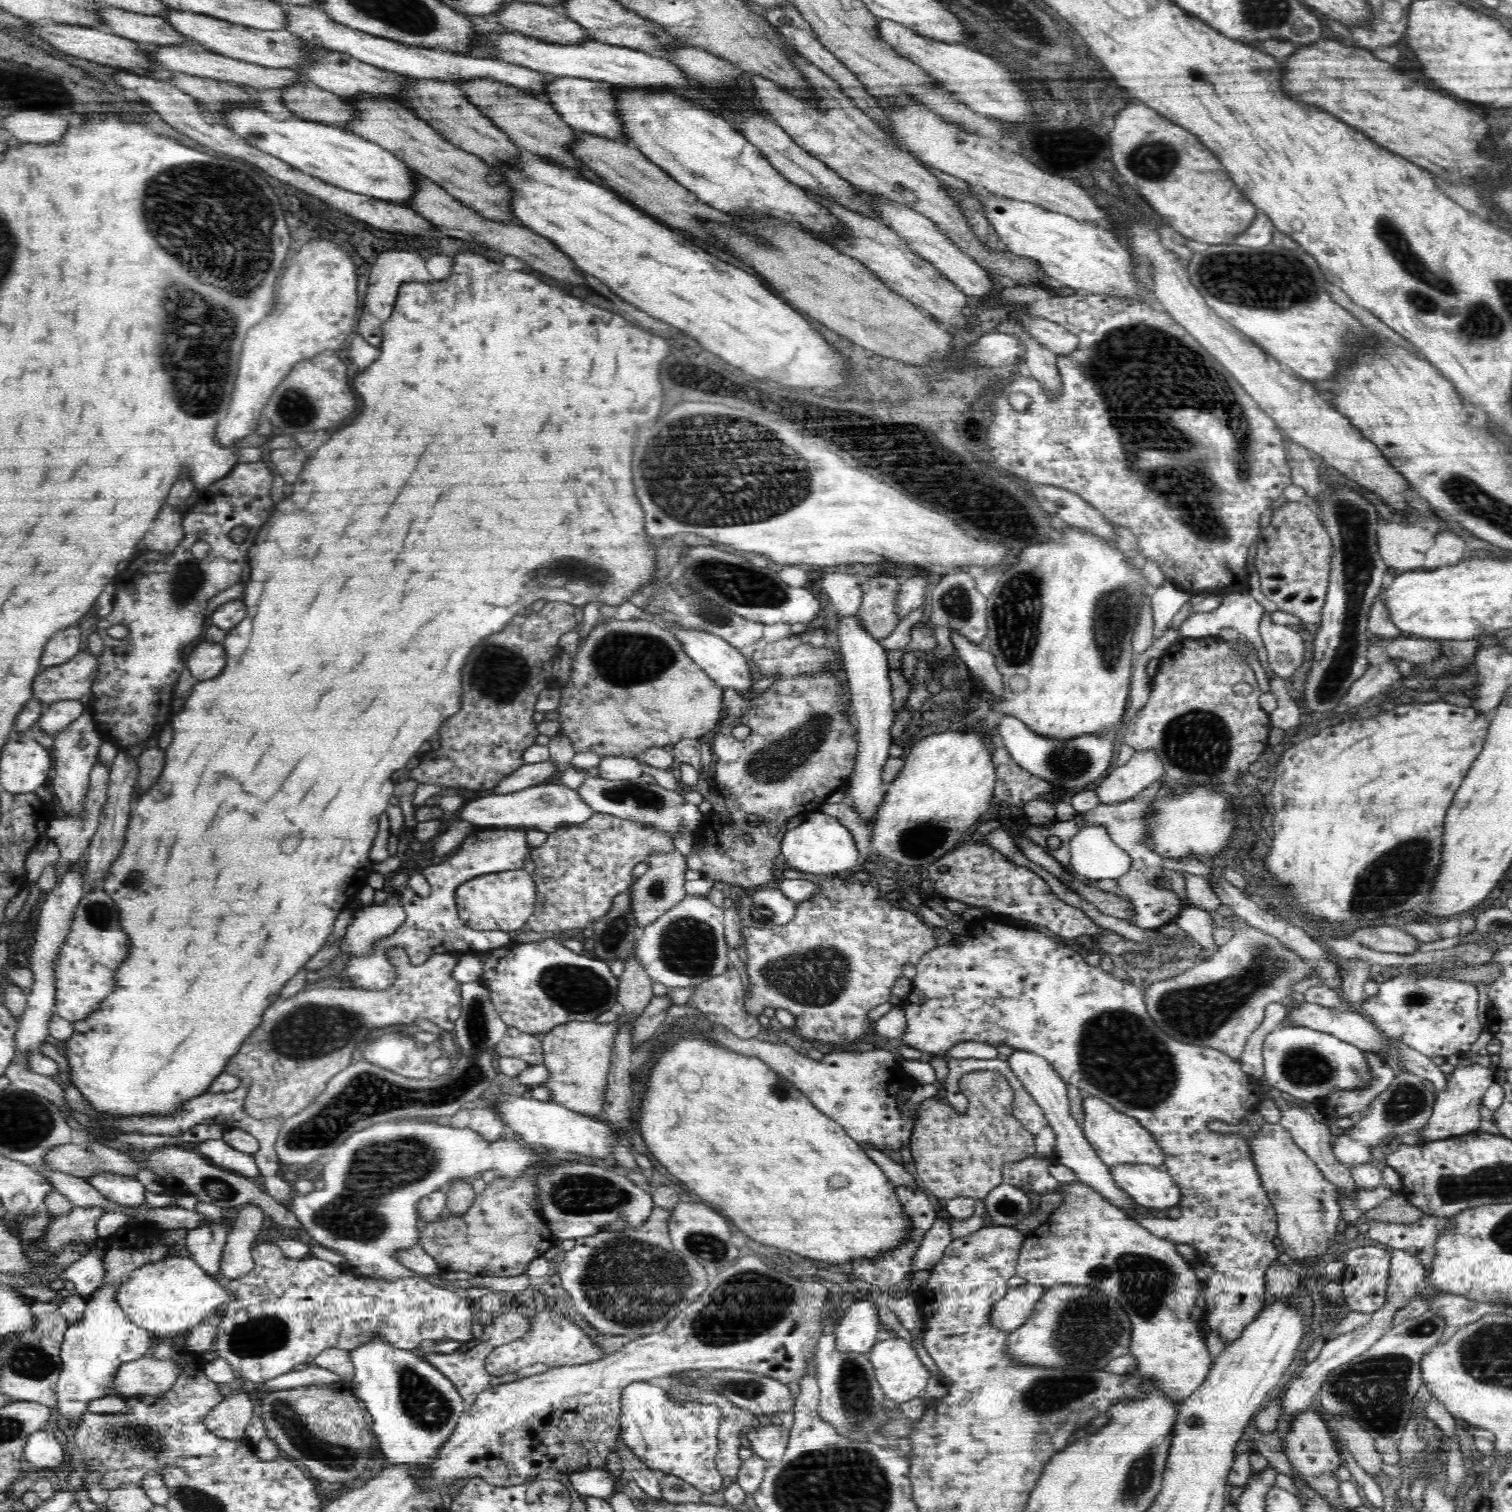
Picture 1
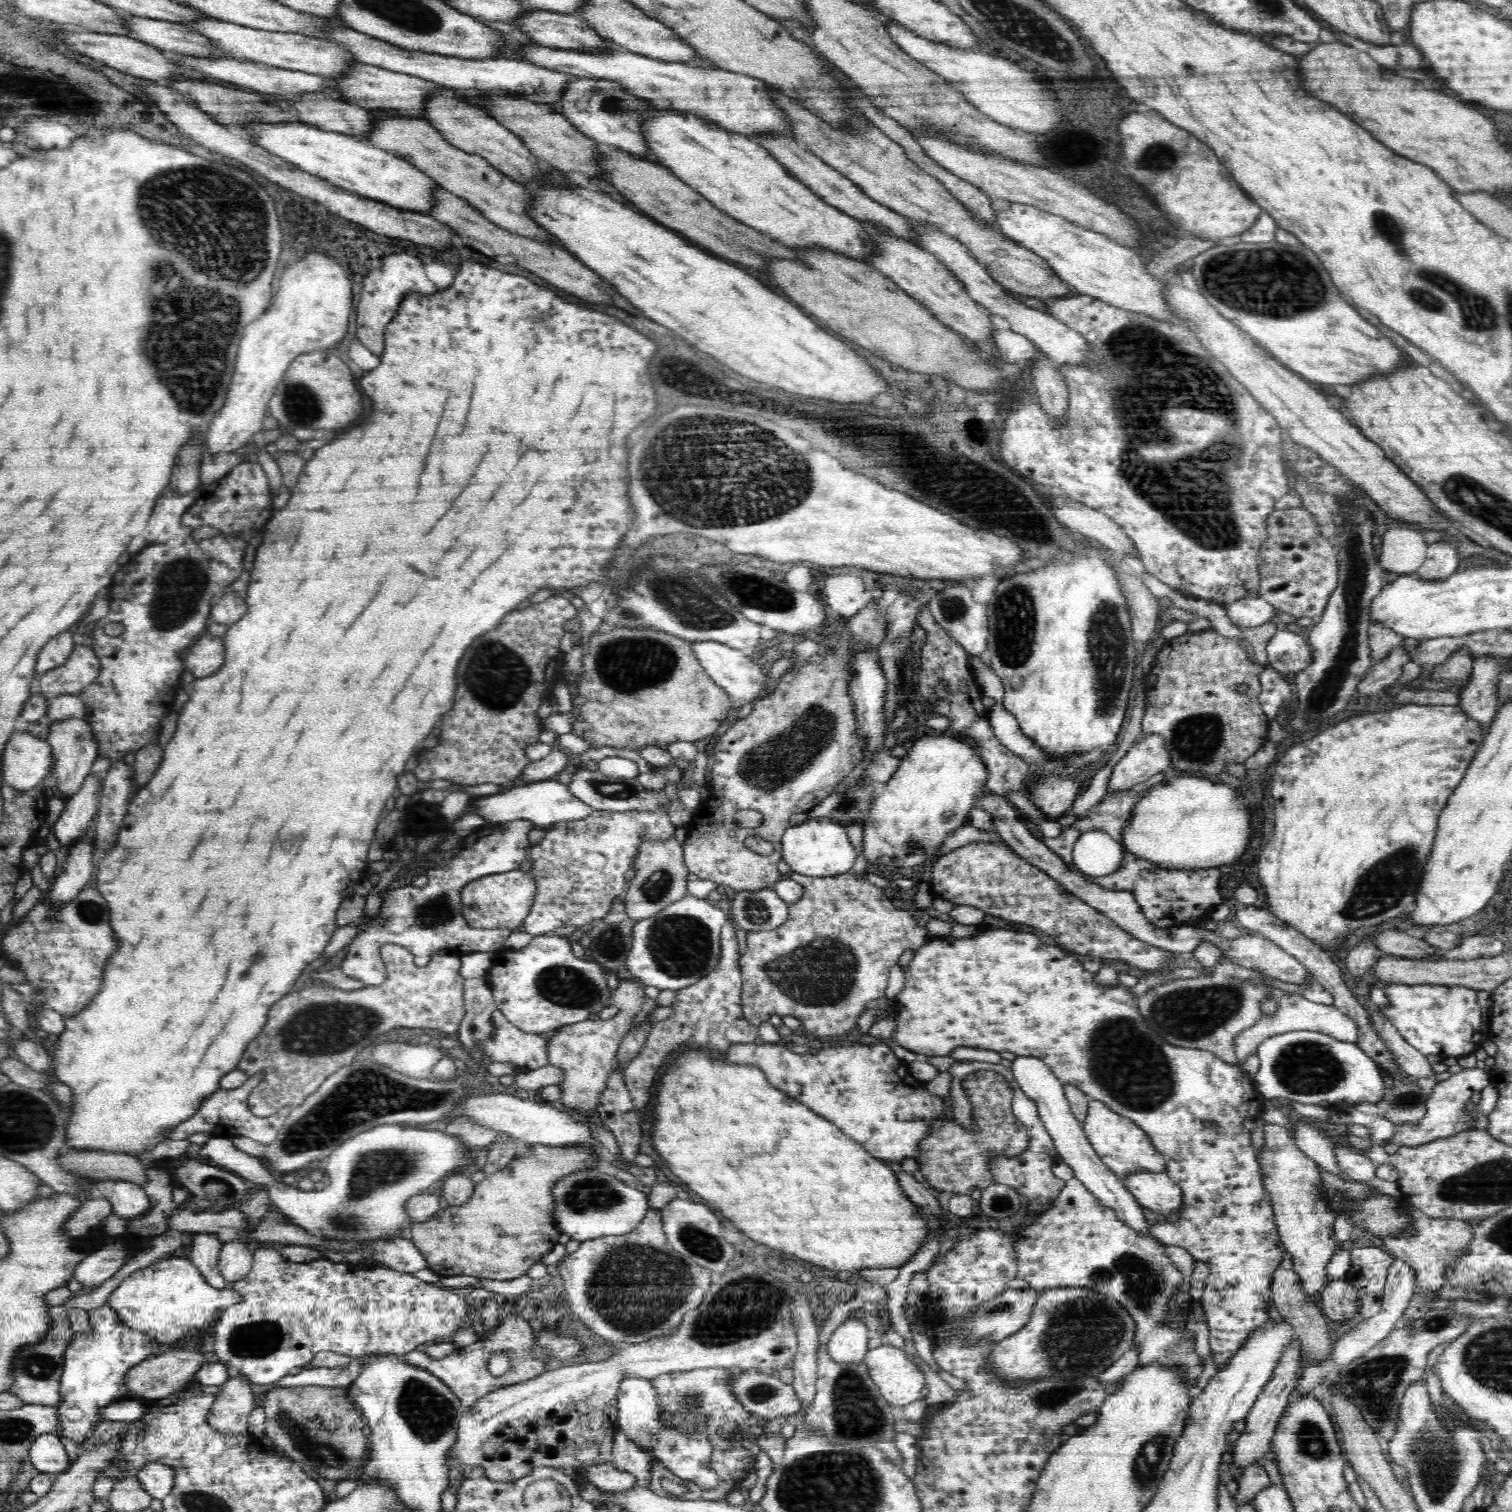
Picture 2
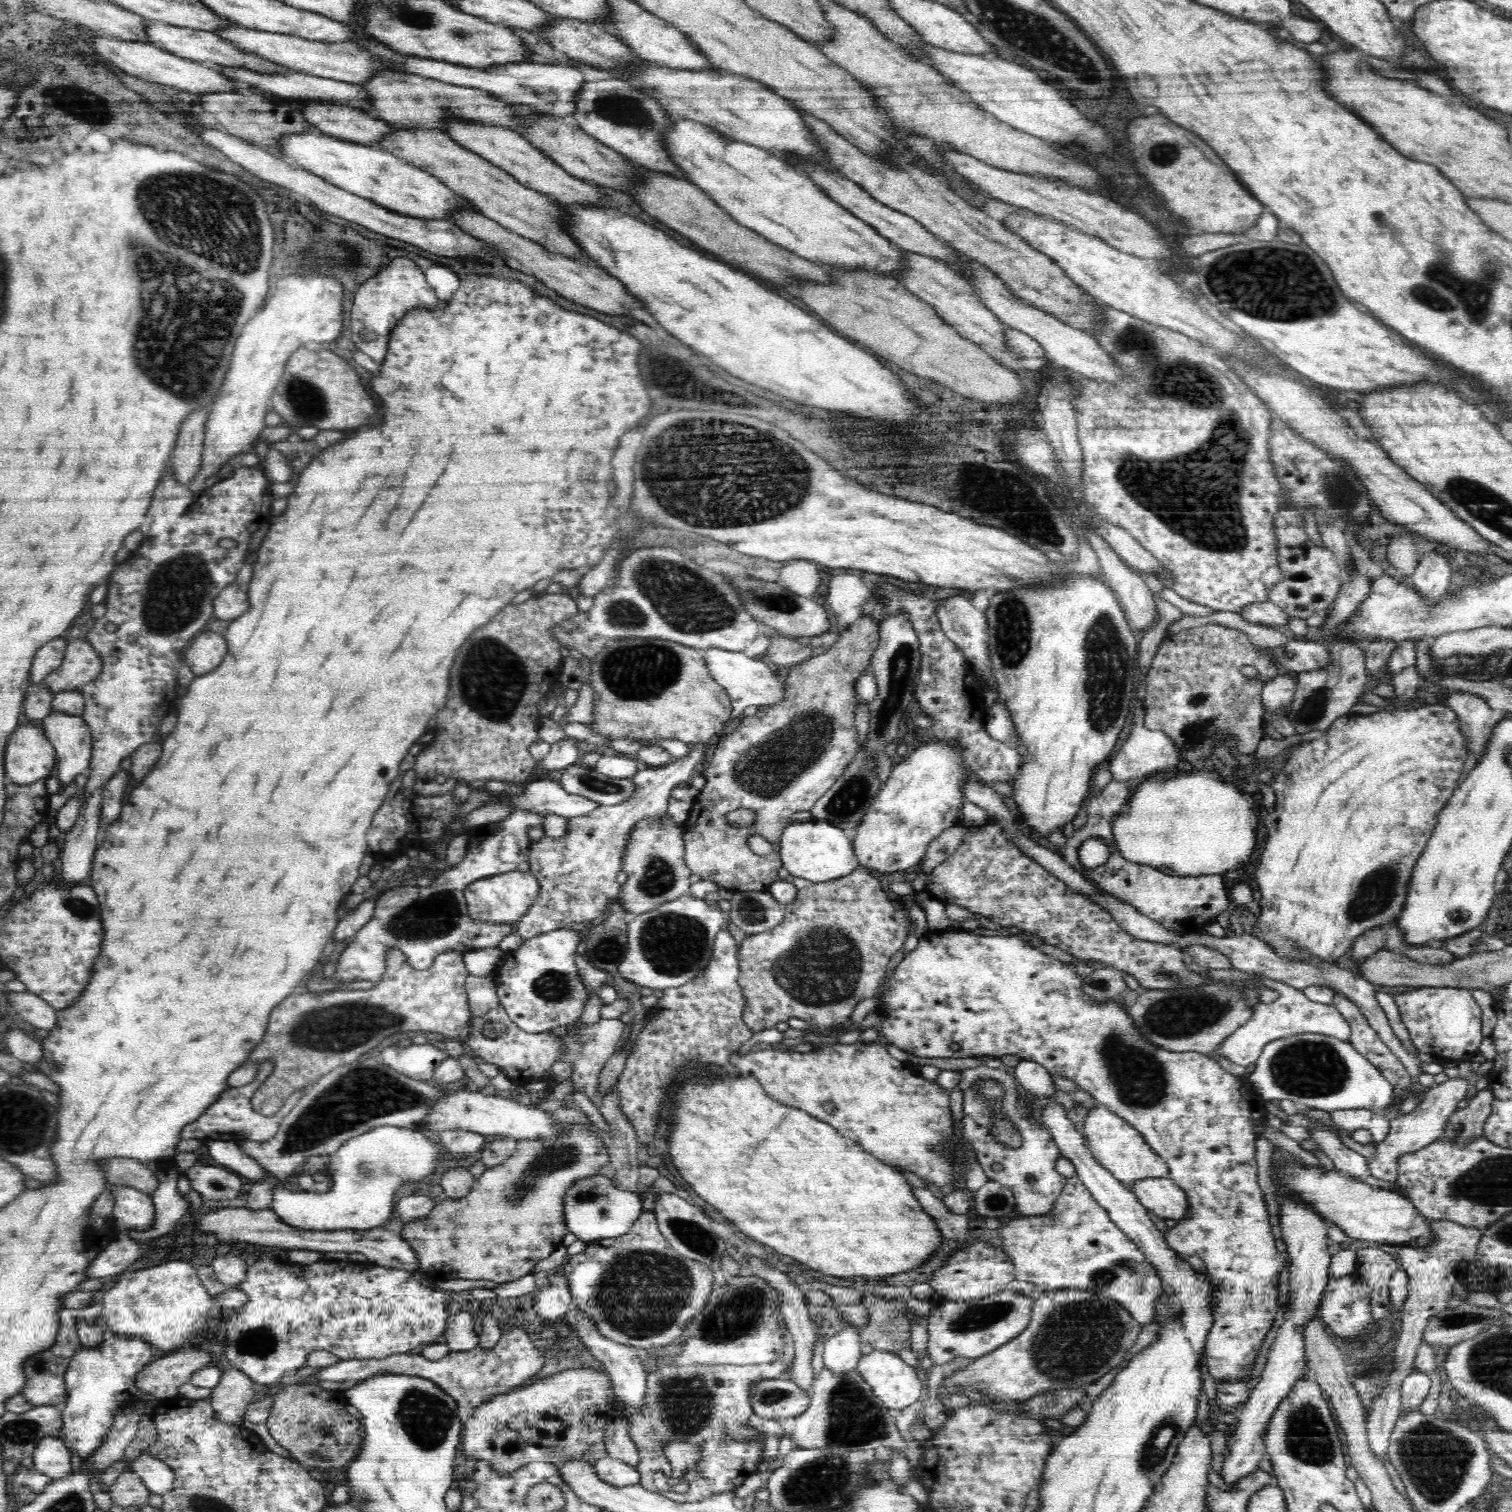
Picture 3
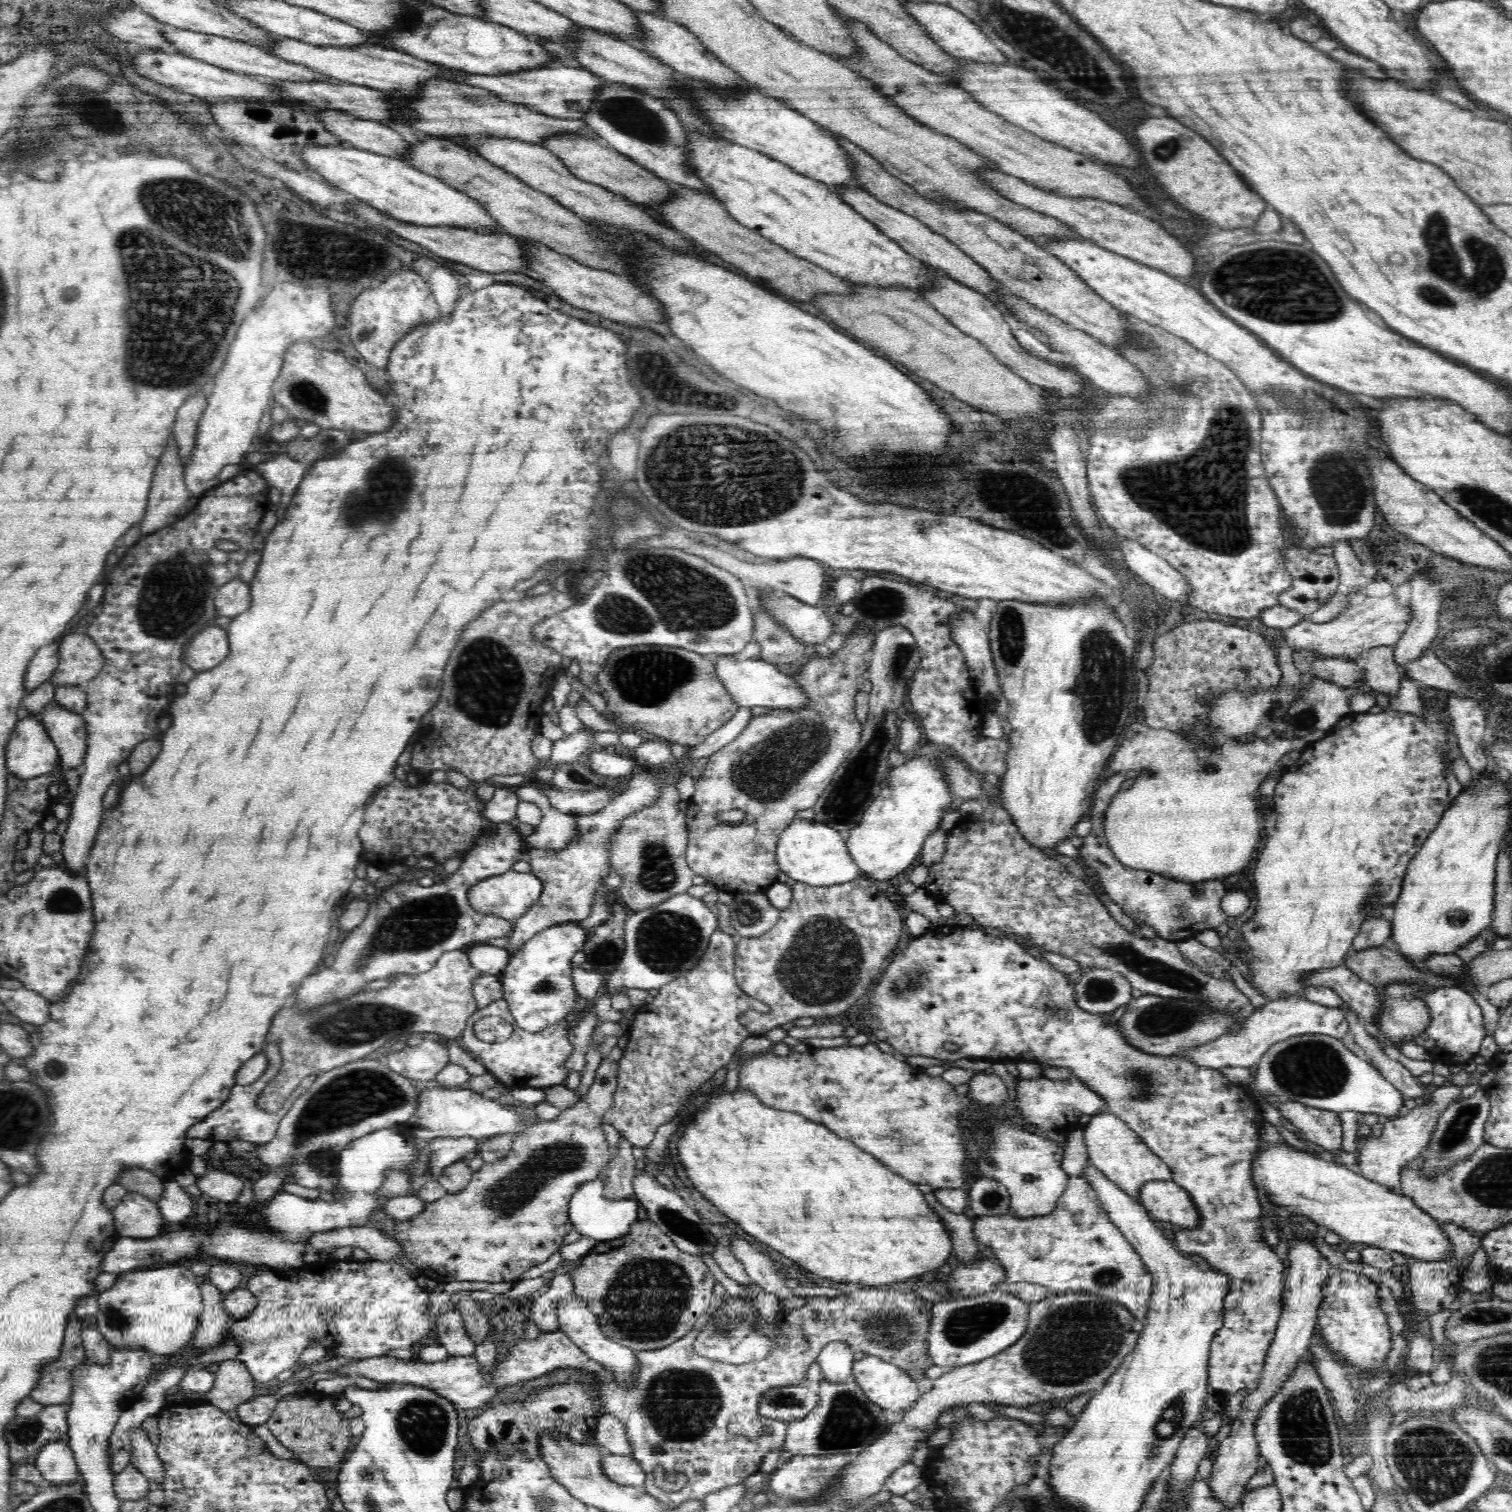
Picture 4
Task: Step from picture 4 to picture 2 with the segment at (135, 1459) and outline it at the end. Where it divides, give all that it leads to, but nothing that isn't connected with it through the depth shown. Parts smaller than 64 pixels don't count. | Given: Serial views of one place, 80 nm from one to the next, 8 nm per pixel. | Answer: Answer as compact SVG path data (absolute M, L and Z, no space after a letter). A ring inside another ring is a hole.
M159 1462L146 1464L140 1468L136 1477L146 1492L156 1500L164 1500L175 1483L174 1469Z

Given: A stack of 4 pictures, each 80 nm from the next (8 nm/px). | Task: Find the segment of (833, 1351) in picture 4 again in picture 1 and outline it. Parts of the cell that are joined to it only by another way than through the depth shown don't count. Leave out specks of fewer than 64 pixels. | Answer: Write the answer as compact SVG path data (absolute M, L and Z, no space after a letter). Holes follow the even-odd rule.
M868 1299L854 1301L836 1322L836 1347L856 1353L870 1351L877 1343L880 1323L876 1303Z

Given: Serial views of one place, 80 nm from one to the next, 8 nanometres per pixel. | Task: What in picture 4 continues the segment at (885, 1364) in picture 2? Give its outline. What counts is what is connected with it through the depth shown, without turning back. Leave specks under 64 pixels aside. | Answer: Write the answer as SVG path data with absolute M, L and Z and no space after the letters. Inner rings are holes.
M866 1355L852 1368L852 1378L878 1407L890 1411L908 1410L918 1400L918 1384L908 1371L878 1358Z

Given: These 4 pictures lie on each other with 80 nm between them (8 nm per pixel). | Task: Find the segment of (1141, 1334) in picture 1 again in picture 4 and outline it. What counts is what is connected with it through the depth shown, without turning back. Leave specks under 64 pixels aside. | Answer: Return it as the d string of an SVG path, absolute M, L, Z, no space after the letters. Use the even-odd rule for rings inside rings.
M1069 1175L1068 1188L1050 1214L1030 1218L1016 1217L1012 1214L977 1216L973 1217L972 1230L976 1240L993 1250L999 1264L1006 1270L1007 1283L1012 1283L1015 1287L1022 1283L1041 1284L1052 1295L1078 1291L1110 1297L1127 1307L1139 1321L1145 1321L1150 1296L1154 1290L1152 1275L1130 1241L1093 1198L1091 1187L1082 1176Z

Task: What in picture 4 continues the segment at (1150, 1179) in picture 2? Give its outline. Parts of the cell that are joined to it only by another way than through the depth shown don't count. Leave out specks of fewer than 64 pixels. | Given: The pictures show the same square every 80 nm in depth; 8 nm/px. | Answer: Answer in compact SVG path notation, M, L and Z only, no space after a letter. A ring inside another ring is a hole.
M1153 1180L1144 1184L1138 1202L1153 1218L1178 1224L1182 1229L1193 1229L1202 1221L1190 1194L1172 1180Z

